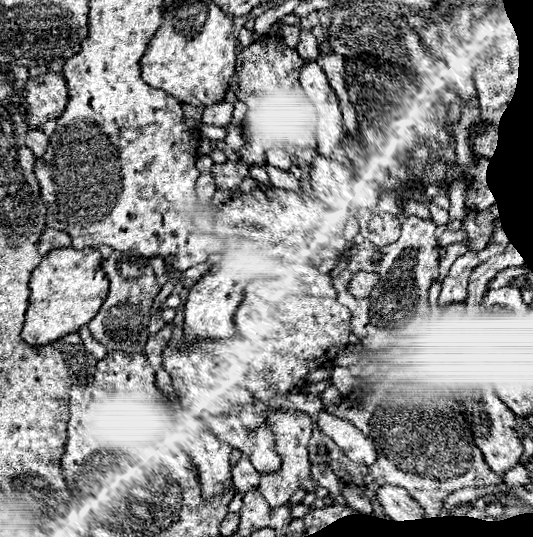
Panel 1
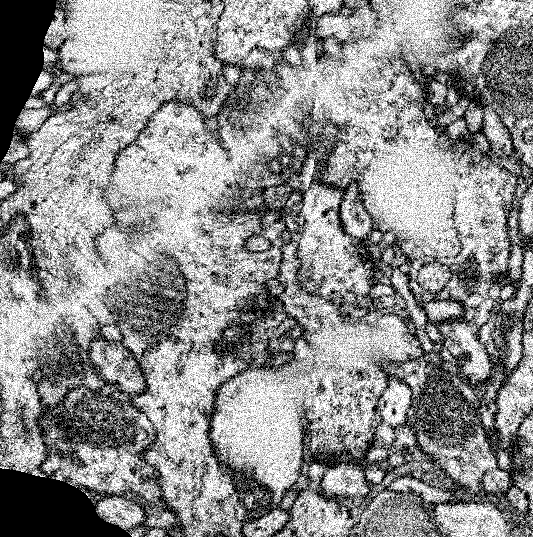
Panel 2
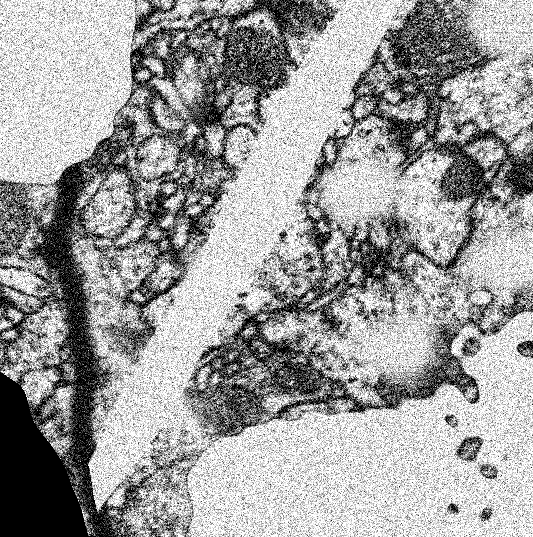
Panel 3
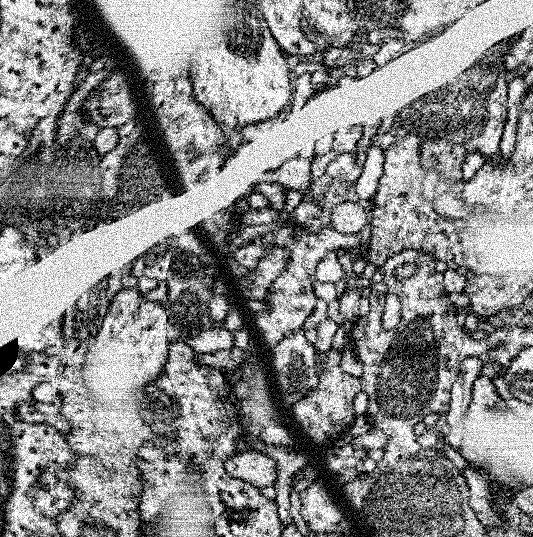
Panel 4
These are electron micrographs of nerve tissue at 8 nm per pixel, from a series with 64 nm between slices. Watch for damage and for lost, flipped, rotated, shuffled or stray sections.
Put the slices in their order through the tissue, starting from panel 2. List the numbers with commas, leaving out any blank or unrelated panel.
2, 3, 1, 4

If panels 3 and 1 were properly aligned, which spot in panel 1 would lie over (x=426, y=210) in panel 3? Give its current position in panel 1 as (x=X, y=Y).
(x=188, y=55)

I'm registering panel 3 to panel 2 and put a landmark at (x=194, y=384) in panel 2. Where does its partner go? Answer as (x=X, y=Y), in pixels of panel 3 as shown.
(x=461, y=288)

